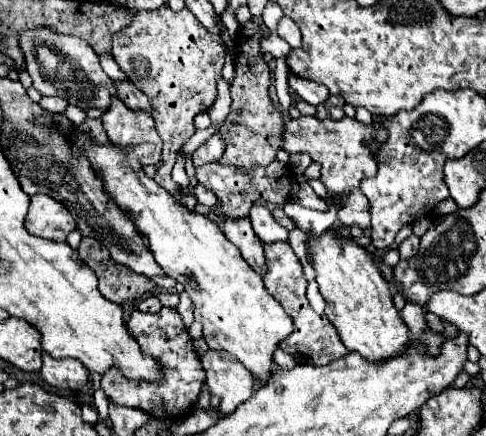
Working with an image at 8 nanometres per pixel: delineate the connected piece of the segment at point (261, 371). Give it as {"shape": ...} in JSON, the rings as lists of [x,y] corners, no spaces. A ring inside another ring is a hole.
{"shape":[[[79,129],[75,131],[73,137],[73,147],[83,147],[87,151],[87,159],[91,161],[93,171],[97,177],[103,181],[103,189],[117,201],[117,205],[125,211],[131,213],[137,221],[135,227],[143,235],[149,237],[149,247],[155,257],[155,261],[161,265],[161,269],[171,275],[175,281],[183,283],[185,291],[189,293],[191,301],[195,303],[195,321],[203,325],[203,339],[213,351],[227,351],[235,359],[239,359],[251,373],[253,377],[265,385],[269,377],[273,377],[273,353],[279,347],[279,343],[289,337],[289,331],[293,329],[293,319],[281,309],[281,303],[275,301],[265,285],[259,273],[253,273],[249,265],[245,265],[245,259],[241,253],[237,253],[237,247],[225,239],[223,231],[209,219],[199,215],[197,211],[189,211],[181,207],[161,185],[157,185],[153,179],[149,179],[139,163],[141,155],[149,153],[149,145],[139,145],[135,147],[117,147],[117,145],[93,145],[91,139],[81,133]]]}

